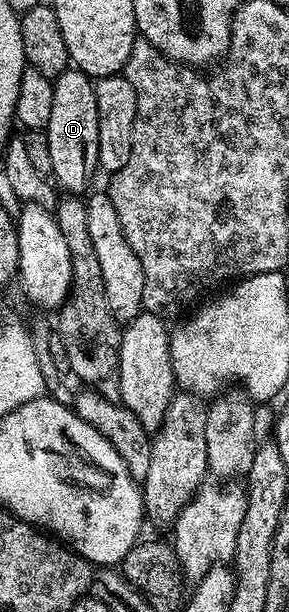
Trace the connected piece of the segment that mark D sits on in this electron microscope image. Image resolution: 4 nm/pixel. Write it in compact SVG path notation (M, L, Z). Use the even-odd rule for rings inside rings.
M69 67L60 77L54 78L53 111L45 130L49 139L49 155L53 158L51 177L64 194L83 195L92 188L91 180L99 169L98 130L95 81L79 69Z

